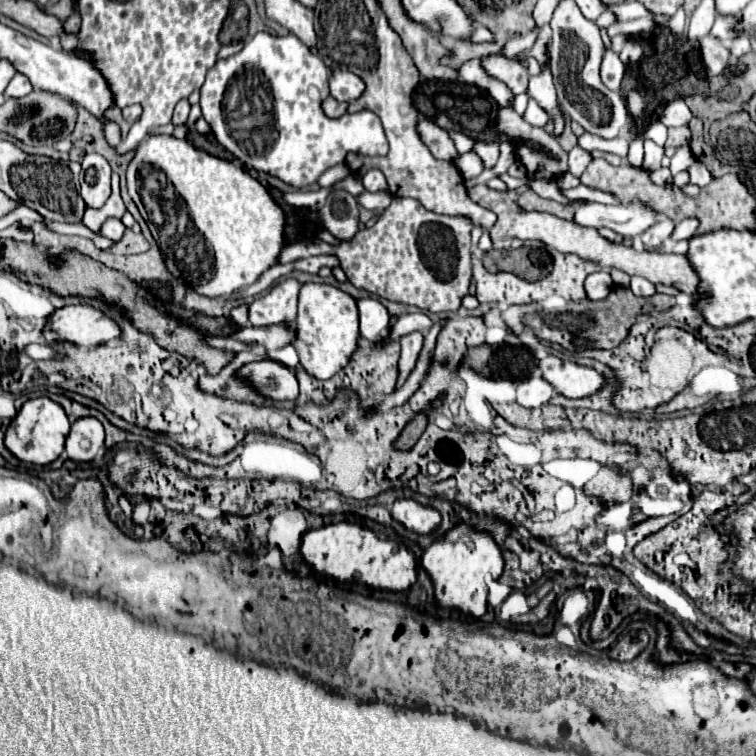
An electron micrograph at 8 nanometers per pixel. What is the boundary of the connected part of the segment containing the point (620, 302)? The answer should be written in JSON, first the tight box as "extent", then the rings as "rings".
{"extent":[530,286,674,352],"rings":[[[614,286],[604,300],[584,298],[578,302],[568,302],[558,310],[540,310],[530,316],[530,328],[538,338],[556,342],[572,352],[584,352],[586,348],[616,348],[630,336],[630,328],[640,314],[664,312],[672,308],[672,304],[674,304],[672,296],[654,294],[642,298],[634,296],[630,288]]]}

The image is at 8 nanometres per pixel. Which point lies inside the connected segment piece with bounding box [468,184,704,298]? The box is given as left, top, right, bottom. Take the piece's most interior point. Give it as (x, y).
(675, 270)

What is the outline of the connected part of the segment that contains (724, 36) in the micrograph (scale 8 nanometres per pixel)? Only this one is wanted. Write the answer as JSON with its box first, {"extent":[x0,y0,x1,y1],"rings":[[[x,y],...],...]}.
{"extent":[712,14,742,42],"rings":[[[718,14],[716,22],[714,22],[714,28],[712,28],[712,36],[716,36],[722,42],[732,42],[732,40],[740,38],[742,34],[736,30],[738,22],[740,22],[740,16],[722,16],[722,14]]]}

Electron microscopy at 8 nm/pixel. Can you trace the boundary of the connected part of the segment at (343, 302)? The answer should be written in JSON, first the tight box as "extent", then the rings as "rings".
{"extent":[296,282,358,380],"rings":[[[306,282],[300,288],[296,340],[302,368],[318,380],[330,380],[336,372],[346,368],[358,342],[358,308],[356,300],[332,284]]]}

